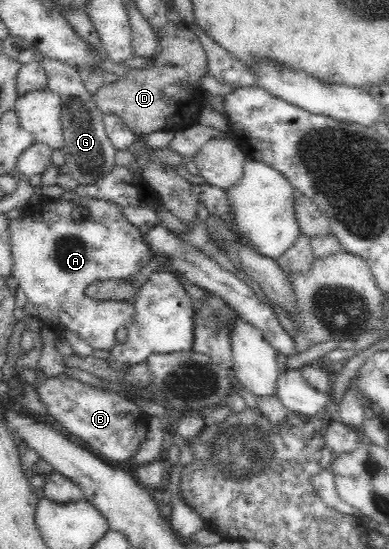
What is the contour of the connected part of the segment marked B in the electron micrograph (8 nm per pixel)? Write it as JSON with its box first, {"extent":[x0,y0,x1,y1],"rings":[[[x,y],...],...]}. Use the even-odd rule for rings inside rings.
{"extent":[37,374,148,464],"rings":[[[64,374],[64,390],[46,390],[46,388],[50,386],[40,388],[37,393],[46,406],[48,414],[62,424],[70,434],[78,437],[81,444],[86,444],[88,449],[94,451],[108,463],[118,462],[120,464],[120,462],[131,460],[130,458],[140,449],[140,445],[147,440],[148,414],[142,411],[132,399],[126,399],[112,391],[80,382],[66,374]]]}

